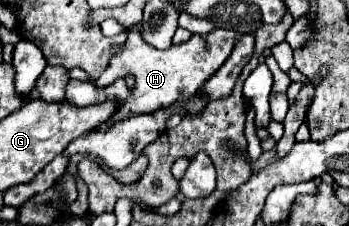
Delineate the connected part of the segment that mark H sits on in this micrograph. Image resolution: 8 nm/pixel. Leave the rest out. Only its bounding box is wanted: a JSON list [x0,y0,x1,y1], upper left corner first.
[95,29,235,121]

